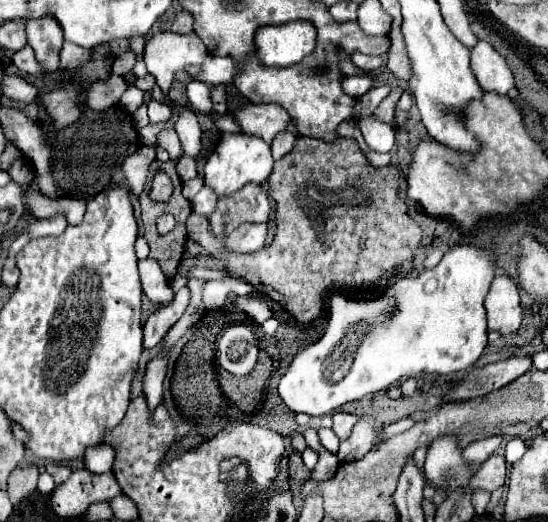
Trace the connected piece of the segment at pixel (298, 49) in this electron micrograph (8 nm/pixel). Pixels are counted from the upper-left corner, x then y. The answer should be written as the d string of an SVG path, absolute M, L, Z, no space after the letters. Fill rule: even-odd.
M294 21L286 25L268 25L256 33L256 55L264 65L288 67L316 47L316 29L310 21Z

